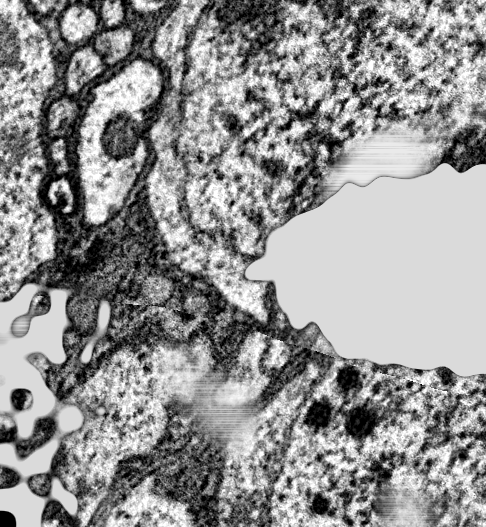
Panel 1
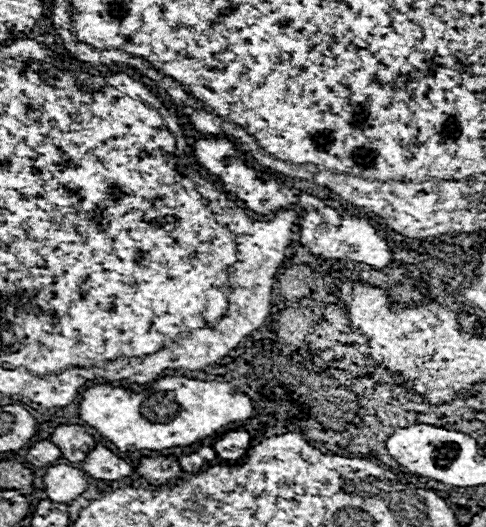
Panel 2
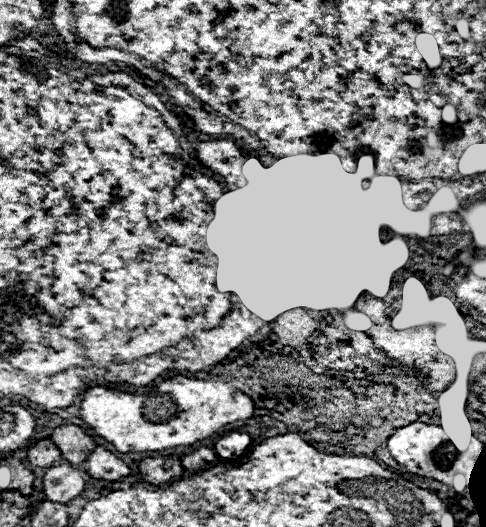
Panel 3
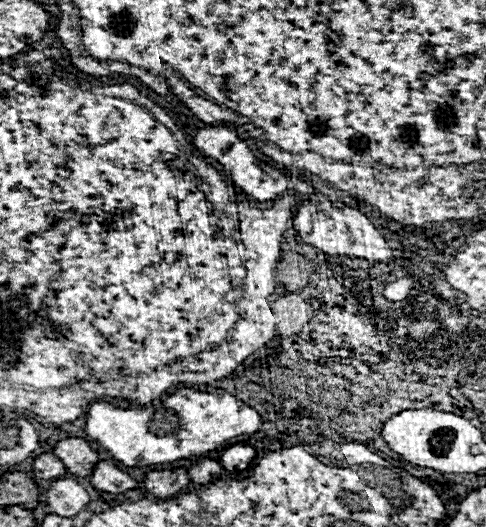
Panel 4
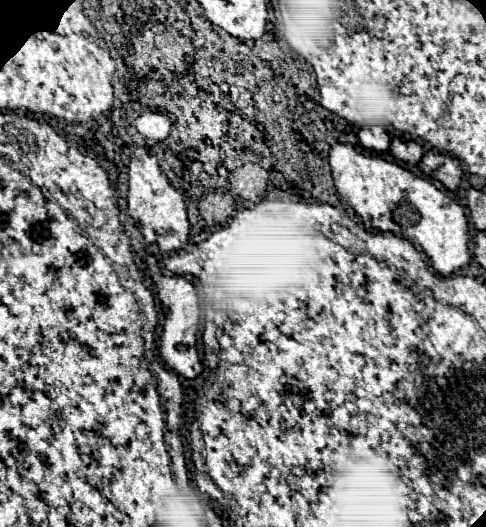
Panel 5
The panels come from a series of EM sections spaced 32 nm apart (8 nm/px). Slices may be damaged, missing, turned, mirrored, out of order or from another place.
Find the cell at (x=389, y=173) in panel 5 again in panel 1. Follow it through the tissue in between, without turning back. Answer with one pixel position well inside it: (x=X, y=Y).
(x=110, y=151)

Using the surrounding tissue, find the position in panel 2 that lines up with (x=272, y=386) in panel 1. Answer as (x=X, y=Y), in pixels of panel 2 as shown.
(x=352, y=211)

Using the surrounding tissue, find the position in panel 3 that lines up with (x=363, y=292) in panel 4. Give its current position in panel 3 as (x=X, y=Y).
(x=368, y=305)

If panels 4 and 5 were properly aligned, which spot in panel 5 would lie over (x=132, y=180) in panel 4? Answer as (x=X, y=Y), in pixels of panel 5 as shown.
(x=262, y=413)

